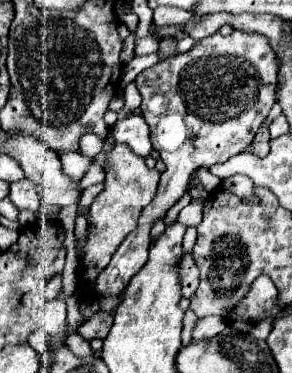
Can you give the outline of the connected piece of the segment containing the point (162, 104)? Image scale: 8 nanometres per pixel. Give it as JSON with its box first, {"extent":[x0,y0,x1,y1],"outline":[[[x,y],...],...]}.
{"extent":[96,30,276,296],"outline":[[[236,30],[228,36],[216,32],[196,42],[188,54],[194,60],[184,60],[180,54],[144,70],[136,78],[136,86],[142,96],[140,110],[150,126],[152,146],[166,164],[166,172],[162,174],[158,194],[142,210],[136,230],[126,236],[108,268],[98,276],[96,290],[100,296],[124,292],[130,280],[148,262],[150,228],[182,198],[190,176],[202,166],[222,164],[244,152],[266,120],[270,108],[276,104],[276,56],[264,36]]]}

